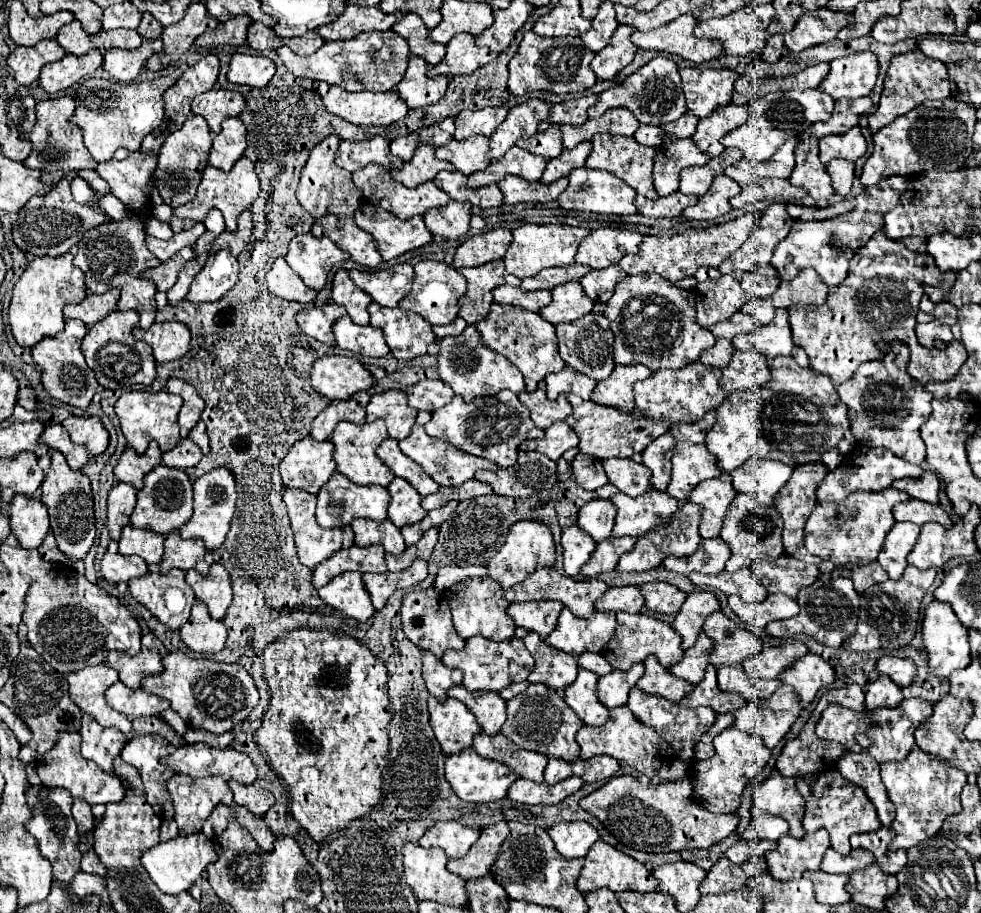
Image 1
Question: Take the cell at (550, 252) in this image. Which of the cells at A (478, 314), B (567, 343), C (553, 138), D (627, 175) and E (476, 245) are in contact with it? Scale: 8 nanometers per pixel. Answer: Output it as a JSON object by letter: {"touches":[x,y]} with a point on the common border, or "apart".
{"A":{"touches":[510,272]},"B":"apart","C":"apart","D":"apart","E":{"touches":[510,243]}}

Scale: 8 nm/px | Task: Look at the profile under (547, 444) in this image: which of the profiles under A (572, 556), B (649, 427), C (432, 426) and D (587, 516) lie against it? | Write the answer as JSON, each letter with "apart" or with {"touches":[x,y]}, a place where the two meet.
{"A":"apart","B":{"touches":[574,431]},"C":{"touches":[531,439]},"D":"apart"}

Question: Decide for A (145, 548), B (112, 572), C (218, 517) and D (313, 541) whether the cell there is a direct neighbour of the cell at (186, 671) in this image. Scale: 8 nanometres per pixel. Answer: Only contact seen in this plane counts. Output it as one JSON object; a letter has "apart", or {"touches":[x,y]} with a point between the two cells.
{"A":"apart","B":"apart","C":"apart","D":"apart"}

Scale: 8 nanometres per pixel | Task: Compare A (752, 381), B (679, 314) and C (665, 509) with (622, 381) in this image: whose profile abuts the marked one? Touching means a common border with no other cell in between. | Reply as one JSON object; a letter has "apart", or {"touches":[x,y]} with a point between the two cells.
{"A":{"touches":[633,389]},"B":{"touches":[636,363]},"C":"apart"}

